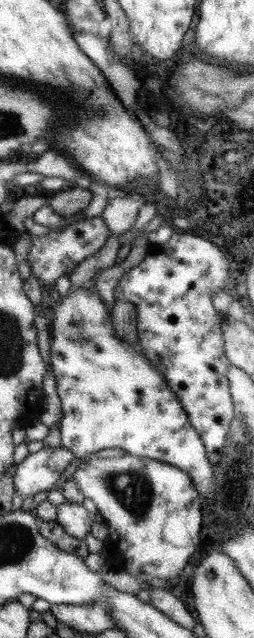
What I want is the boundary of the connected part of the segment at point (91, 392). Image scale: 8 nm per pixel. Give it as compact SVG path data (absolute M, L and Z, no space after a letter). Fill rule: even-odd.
M90 283L80 285L74 291L69 290L59 298L52 312L50 366L63 413L59 424L61 446L79 459L105 448L122 448L133 456L164 462L186 472L201 498L212 502L216 492L215 465L208 461L204 443L190 425L180 400L170 389L166 378L146 359L139 341L135 346L129 346L117 338L108 308L98 291L90 289Z

